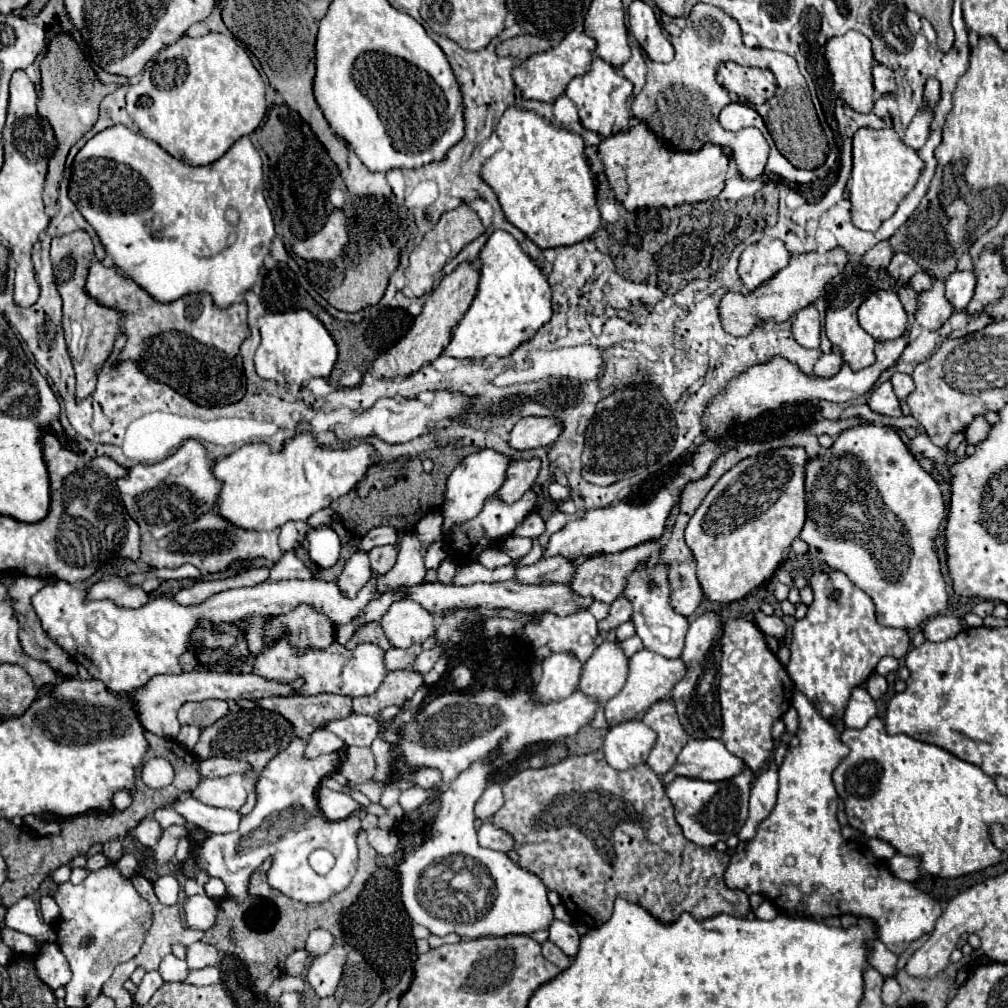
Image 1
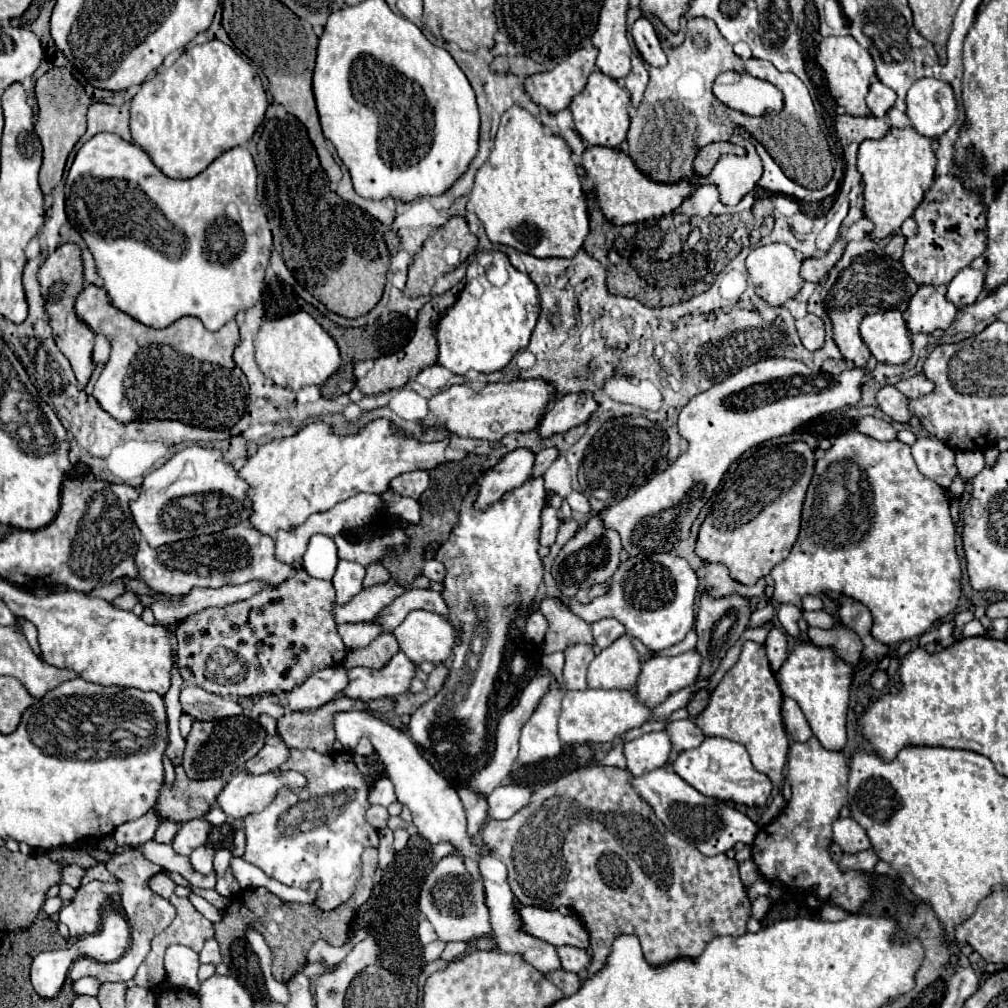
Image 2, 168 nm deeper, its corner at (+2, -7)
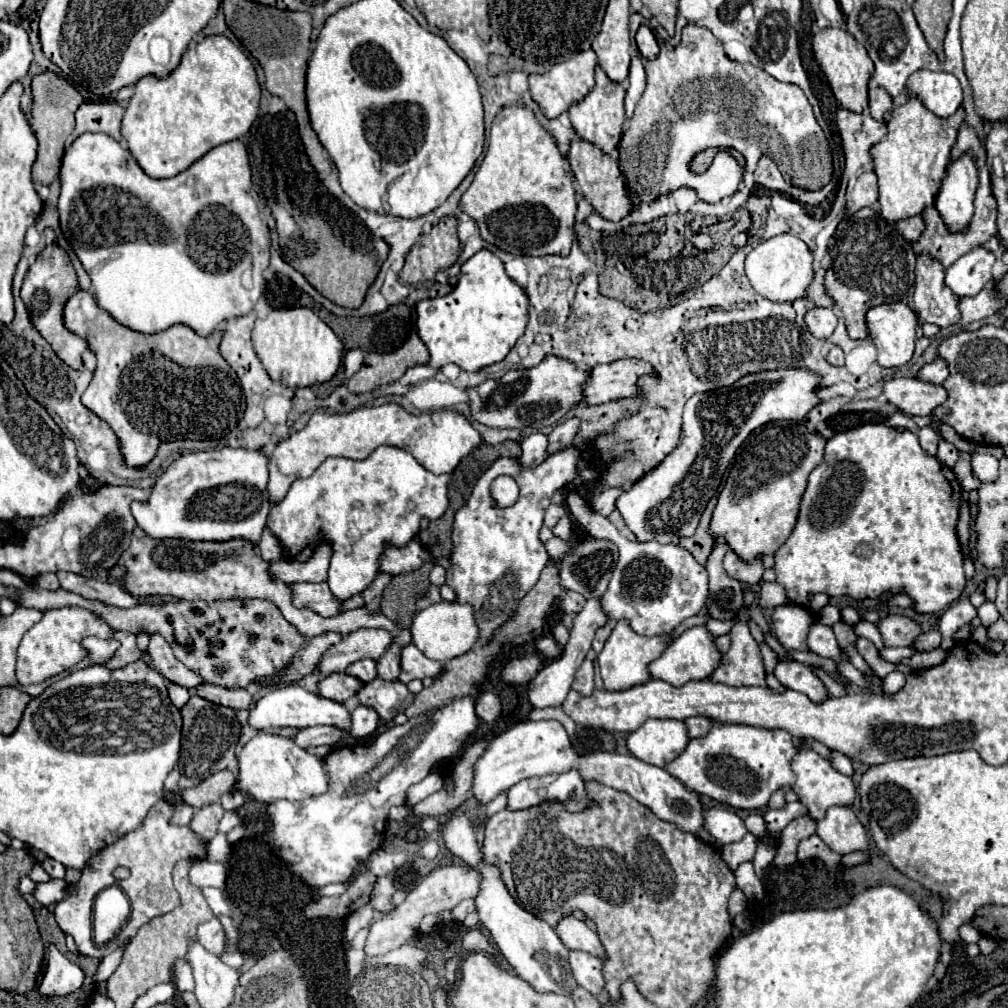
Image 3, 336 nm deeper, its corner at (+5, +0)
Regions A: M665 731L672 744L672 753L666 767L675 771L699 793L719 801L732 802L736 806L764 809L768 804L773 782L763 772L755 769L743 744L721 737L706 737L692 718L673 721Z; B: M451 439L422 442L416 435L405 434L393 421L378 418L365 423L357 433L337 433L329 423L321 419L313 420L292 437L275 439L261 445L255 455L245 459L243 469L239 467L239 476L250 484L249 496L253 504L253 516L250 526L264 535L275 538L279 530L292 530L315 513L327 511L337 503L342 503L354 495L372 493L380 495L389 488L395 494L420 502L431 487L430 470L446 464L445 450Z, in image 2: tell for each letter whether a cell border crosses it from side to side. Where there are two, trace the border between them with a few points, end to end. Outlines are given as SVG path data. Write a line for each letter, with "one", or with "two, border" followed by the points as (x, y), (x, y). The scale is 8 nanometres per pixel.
A: two, border (706, 738), (697, 746), (683, 750), (670, 763), (669, 767)
B: two, border (429, 472), (426, 470), (413, 470), (409, 473), (399, 474), (388, 483), (389, 487)

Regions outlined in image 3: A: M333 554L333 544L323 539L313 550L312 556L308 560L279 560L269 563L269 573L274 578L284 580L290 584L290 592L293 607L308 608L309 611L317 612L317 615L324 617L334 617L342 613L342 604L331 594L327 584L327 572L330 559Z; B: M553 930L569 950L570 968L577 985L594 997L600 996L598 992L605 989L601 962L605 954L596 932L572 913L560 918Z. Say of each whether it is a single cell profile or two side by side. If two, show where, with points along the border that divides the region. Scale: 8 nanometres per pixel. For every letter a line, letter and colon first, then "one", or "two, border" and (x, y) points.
A: two, border (326, 582), (292, 582), (290, 584)
B: two, border (569, 951), (571, 949), (587, 951), (600, 959)

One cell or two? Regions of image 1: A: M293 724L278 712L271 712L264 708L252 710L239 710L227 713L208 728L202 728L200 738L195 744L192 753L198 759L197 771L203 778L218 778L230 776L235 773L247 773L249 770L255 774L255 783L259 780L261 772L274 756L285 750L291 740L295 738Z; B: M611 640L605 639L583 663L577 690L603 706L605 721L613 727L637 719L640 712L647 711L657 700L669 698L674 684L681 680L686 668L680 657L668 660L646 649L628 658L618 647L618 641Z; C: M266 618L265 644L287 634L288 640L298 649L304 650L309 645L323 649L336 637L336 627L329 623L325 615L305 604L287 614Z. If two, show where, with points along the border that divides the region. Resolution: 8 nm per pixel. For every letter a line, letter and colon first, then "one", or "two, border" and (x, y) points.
A: two, border (198, 760), (211, 756), (229, 757), (246, 761), (250, 769)
B: two, border (628, 658), (626, 679), (622, 688), (602, 705)
C: one

